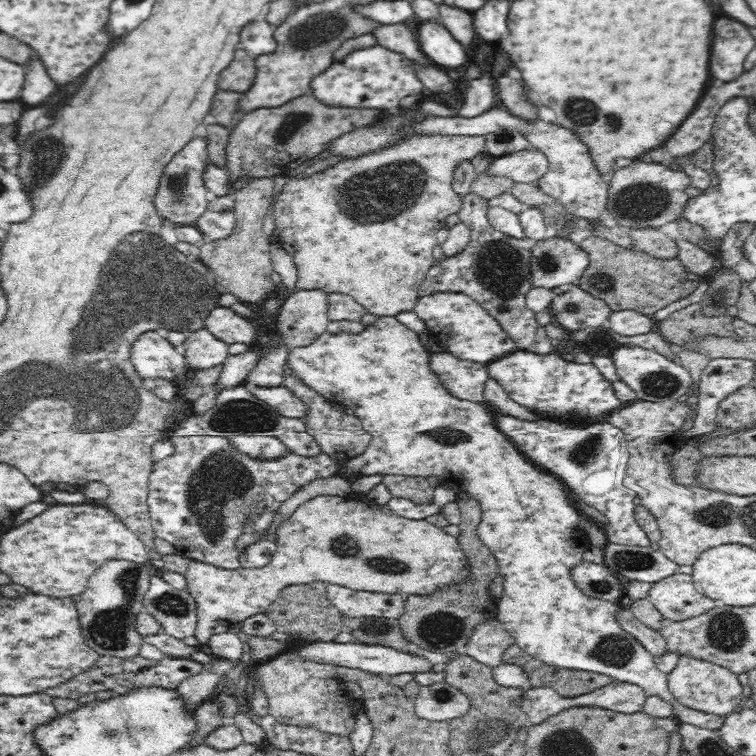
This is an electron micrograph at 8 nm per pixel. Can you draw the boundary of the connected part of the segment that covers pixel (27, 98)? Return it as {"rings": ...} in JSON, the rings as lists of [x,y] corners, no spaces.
{"rings":[[[32,58],[26,65],[25,82],[21,92],[21,102],[36,106],[45,103],[51,94],[58,90],[55,83],[48,77],[47,70],[39,58]]]}

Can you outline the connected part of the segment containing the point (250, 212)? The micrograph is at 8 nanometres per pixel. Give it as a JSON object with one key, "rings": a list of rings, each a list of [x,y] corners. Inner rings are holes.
{"rings":[[[274,175],[258,177],[244,187],[233,190],[231,195],[235,199],[234,232],[226,238],[217,241],[205,240],[199,244],[199,259],[211,268],[217,295],[227,291],[238,296],[243,303],[260,302],[265,300],[277,285],[272,279],[274,269],[270,261],[271,243],[262,232],[264,218],[272,206],[272,198],[276,196]]]}

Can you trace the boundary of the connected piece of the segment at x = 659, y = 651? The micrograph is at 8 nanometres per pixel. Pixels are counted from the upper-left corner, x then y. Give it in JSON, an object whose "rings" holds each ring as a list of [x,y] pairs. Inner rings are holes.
{"rings":[[[627,607],[617,615],[617,620],[624,630],[640,641],[643,647],[646,647],[646,650],[652,656],[660,658],[671,652],[660,631],[654,630],[646,626],[643,622],[640,622]]]}

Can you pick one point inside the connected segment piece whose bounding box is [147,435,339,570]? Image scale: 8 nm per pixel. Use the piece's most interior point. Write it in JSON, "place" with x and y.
{"place":[199,497]}

